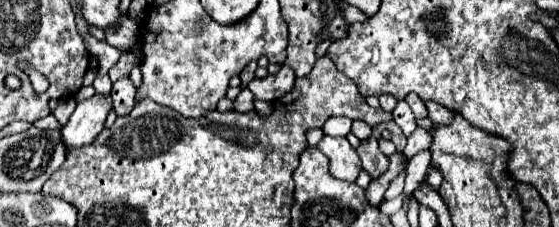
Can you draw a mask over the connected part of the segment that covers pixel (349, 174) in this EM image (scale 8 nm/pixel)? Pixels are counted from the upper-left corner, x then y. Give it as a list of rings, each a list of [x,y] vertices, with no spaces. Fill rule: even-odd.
[[[324,135],[318,147],[330,159],[330,175],[334,175],[336,179],[348,181],[348,183],[356,181],[360,173],[360,159],[356,155],[356,149],[350,147],[346,137]]]

